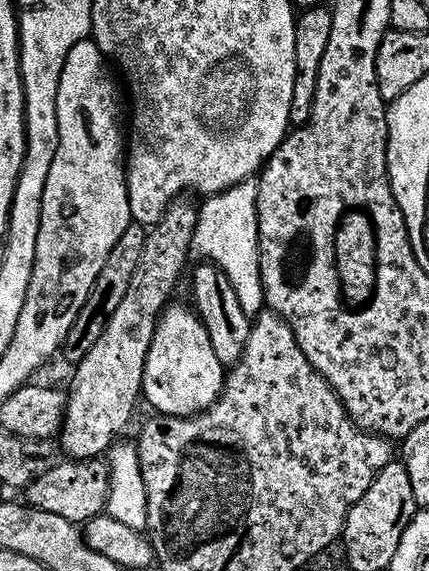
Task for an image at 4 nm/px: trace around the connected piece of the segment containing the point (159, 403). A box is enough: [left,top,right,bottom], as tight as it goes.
[143,304,226,419]

